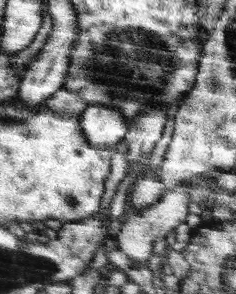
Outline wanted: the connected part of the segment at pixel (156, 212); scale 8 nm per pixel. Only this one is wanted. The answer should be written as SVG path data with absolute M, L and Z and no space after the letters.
M179 185L165 192L156 204L144 208L141 213L129 216L121 230L115 234L114 245L123 249L135 262L147 262L152 256L153 243L166 238L169 232L175 231L179 224L185 222L191 207L189 200L191 188Z

